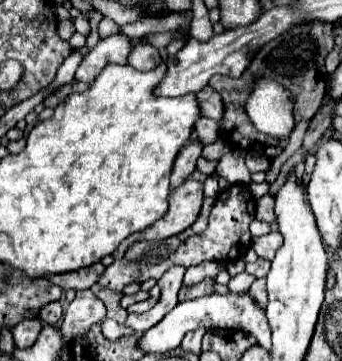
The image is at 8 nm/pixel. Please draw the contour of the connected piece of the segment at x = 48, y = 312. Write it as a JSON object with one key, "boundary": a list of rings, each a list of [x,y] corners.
{"boundary":[[[52,301],[50,305],[44,305],[40,309],[40,315],[38,317],[40,317],[40,321],[44,321],[48,325],[58,323],[60,317],[62,317],[62,305],[60,305],[60,301]]]}

